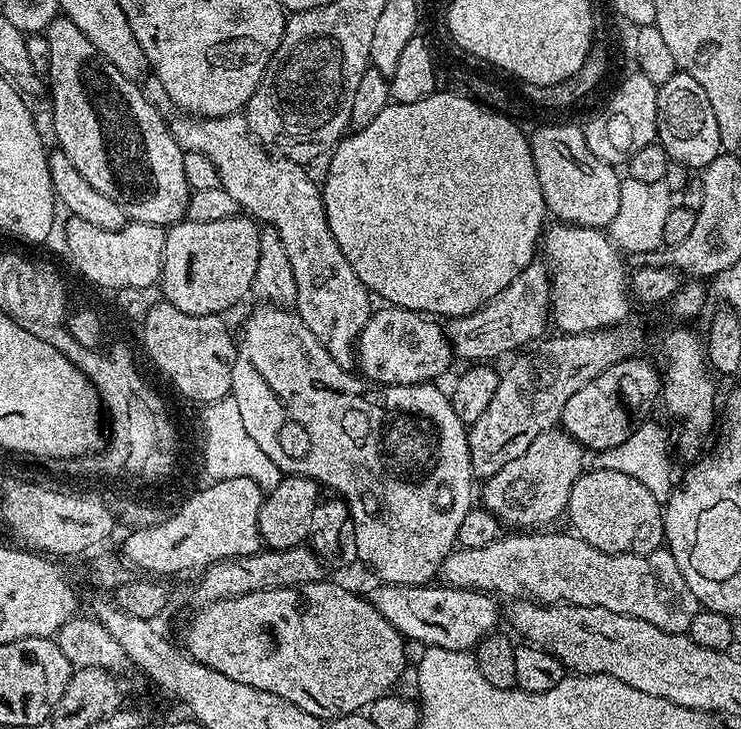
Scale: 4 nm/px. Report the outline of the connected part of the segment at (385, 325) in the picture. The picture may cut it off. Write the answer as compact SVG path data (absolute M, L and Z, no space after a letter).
M380 306L372 313L372 317L366 322L366 326L360 331L354 349L354 360L360 369L359 375L363 379L376 386L389 384L427 384L439 381L442 373L453 367L454 353L452 343L448 340L448 333L440 328L433 317L423 312L412 312L409 308L395 306Z

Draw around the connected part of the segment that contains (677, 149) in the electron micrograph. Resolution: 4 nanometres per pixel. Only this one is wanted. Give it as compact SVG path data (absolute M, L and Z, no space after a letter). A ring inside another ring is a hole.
M677 71L670 82L659 85L658 94L658 122L656 123L656 140L666 150L669 161L682 164L689 170L703 170L707 164L714 162L716 156L721 155L720 135L718 134L718 118L714 118L714 106L710 106L710 97L701 84L694 82L690 74Z

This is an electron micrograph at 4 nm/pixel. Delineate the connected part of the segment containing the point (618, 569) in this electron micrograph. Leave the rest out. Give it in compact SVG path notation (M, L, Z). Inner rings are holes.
M552 530L504 534L481 548L453 550L444 560L443 583L453 588L474 588L497 597L527 598L541 604L598 606L638 618L649 629L667 632L687 633L694 614L702 611L700 600L686 586L686 578L682 578L682 570L678 570L678 562L674 562L667 547L661 546L645 556L610 554L599 552L567 531L548 531Z

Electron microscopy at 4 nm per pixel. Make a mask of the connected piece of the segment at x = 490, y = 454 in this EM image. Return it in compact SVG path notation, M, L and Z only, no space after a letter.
M632 323L600 328L597 332L549 335L529 347L528 356L517 355L517 360L500 372L498 390L494 390L494 398L482 418L468 428L473 477L485 481L498 474L502 466L521 456L538 434L551 432L559 425L566 402L586 382L598 378L602 370L637 355L644 344L644 332Z

